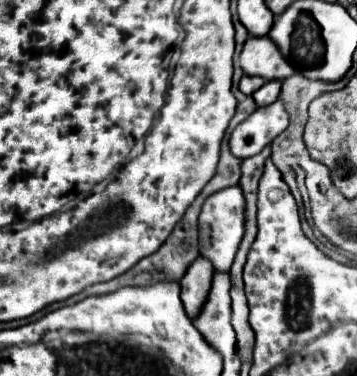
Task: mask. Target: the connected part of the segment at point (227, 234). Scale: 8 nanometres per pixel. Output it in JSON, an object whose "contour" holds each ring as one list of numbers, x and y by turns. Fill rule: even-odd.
{"contour":[[240,186,224,188,212,194,200,214,200,254,212,262,214,272,228,272,244,236,244,196]]}

